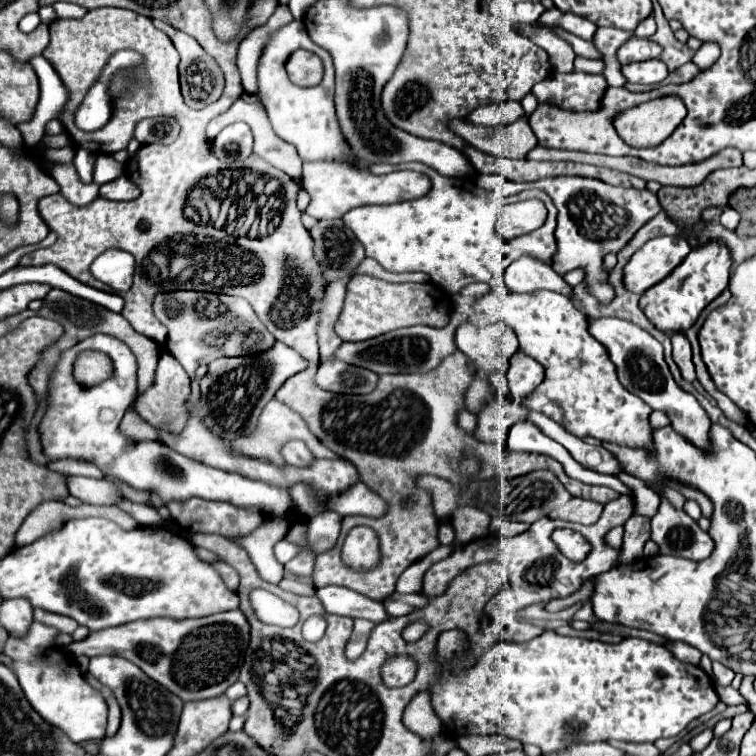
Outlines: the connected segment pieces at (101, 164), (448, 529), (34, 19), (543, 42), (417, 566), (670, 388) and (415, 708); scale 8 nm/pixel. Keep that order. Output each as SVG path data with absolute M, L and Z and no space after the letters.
M99 155L93 165L93 179L95 183L107 183L111 179L117 179L125 173L125 165L117 163L111 155Z
M441 523L439 527L439 543L441 545L453 545L455 543L455 531L449 523Z
M29 13L29 15L25 15L25 17L19 21L19 29L21 29L23 33L31 33L39 23L41 23L39 15L37 15L37 13Z
M517 25L517 33L529 37L531 41L535 41L539 47L543 47L549 53L549 61L551 61L553 71L561 71L561 73L573 71L575 53L569 47L569 43L559 39L553 31L531 27L531 25Z
M437 547L435 551L427 553L427 557L415 561L411 567L407 567L403 571L403 575L397 579L397 591L399 593L421 593L421 585L423 585L423 575L425 571L437 563L439 559L445 559L453 549L451 547Z
M615 317L589 319L589 331L597 341L601 341L605 345L611 361L617 367L619 381L631 393L641 397L651 409L663 411L671 419L673 429L679 431L681 435L685 435L697 447L709 445L709 439L707 439L707 431L711 427L709 415L705 413L705 409L699 405L699 401L691 393L683 391L673 381L673 375L671 375L671 371L663 359L663 347L655 337L651 337L647 331L643 331L637 325L627 323L623 319L615 319Z
M427 691L417 693L411 699L411 703L405 707L405 711L403 711L403 725L409 731L413 731L415 735L419 733L419 737L423 737L423 739L435 737L441 731L441 721L437 719L437 715L431 709Z

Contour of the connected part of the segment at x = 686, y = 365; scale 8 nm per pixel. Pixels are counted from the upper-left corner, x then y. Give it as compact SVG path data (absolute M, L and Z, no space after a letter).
M675 333L671 337L671 341L673 341L673 361L681 369L683 379L695 381L695 367L693 367L693 361L691 361L691 345L689 345L687 337Z

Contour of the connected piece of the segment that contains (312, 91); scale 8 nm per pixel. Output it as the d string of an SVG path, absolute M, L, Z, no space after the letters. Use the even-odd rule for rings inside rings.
M291 21L289 25L281 27L277 33L273 33L271 41L263 49L263 55L259 61L257 97L263 99L263 105L267 107L273 131L283 141L295 145L295 149L303 161L337 159L337 161L349 163L349 155L353 159L353 153L349 153L349 147L347 147L347 139L343 139L343 133L339 131L339 121L337 121L335 103L333 103L333 89L335 89L333 79L335 77L333 77L331 55L325 49L321 49L319 45L311 43L301 21ZM297 49L307 49L307 51L321 57L323 67L325 67L325 75L317 87L297 87L289 81L287 71L285 71L285 61Z

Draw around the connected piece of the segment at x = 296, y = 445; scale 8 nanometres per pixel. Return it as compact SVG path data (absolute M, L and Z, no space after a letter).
M289 441L281 447L283 459L289 465L307 465L309 461L313 461L313 455L309 453L309 449L301 443L301 441Z

